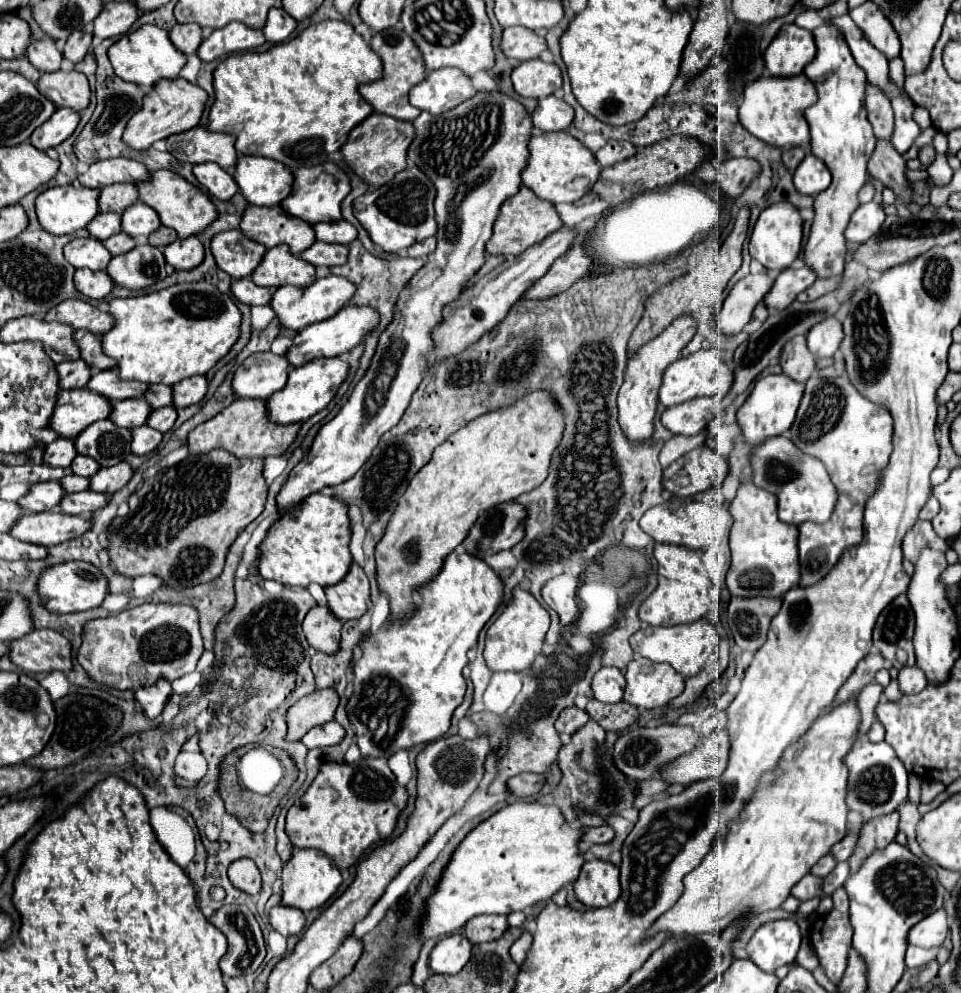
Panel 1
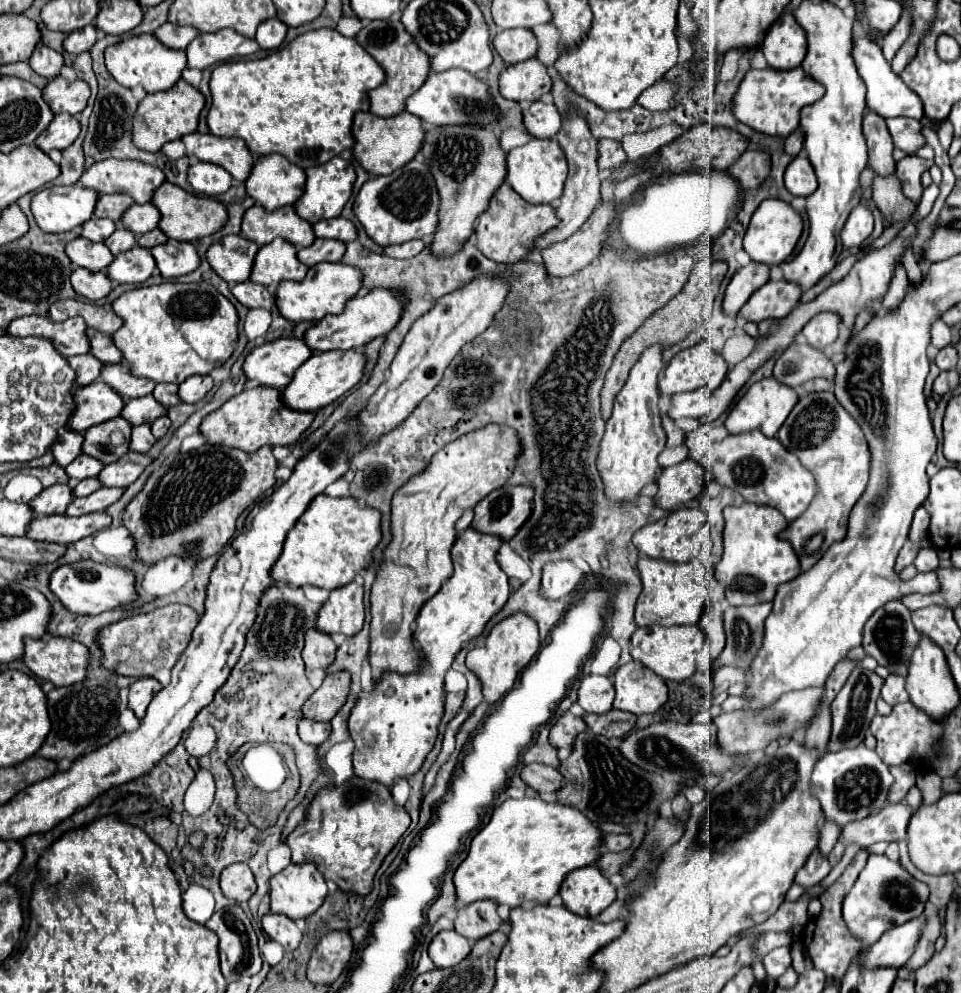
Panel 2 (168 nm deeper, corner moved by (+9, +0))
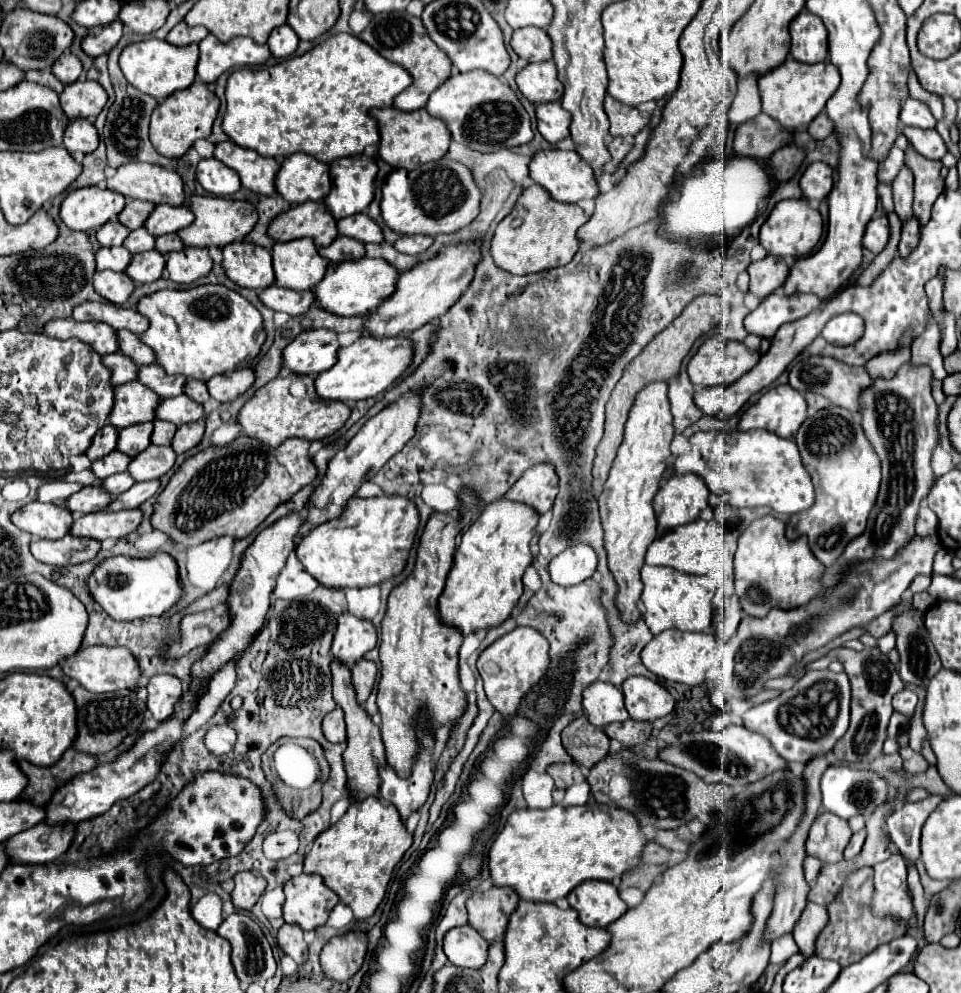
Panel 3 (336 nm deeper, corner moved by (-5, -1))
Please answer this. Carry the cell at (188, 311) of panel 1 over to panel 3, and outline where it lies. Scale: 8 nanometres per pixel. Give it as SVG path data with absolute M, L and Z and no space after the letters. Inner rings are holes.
M202 284L190 290L158 290L144 296L138 302L136 310L150 322L150 328L140 336L140 340L154 350L156 364L162 366L166 374L178 374L202 382L206 382L214 374L232 372L234 368L242 368L244 364L250 366L266 338L260 312L238 292L222 284Z

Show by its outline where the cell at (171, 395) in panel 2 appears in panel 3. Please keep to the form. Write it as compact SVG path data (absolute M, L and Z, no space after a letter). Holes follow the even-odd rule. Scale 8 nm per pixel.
M188 380L186 386L184 386L184 394L188 398L192 398L194 402L200 402L204 404L210 396L208 396L208 390L206 390L206 384L204 382L194 382L194 380Z

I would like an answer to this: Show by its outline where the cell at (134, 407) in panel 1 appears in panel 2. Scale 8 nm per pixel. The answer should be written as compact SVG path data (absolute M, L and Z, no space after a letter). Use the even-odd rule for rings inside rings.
M152 395L130 399L122 409L122 417L128 419L132 425L152 423L152 421L156 421L158 417L162 417L166 413L168 413L168 407L160 405Z

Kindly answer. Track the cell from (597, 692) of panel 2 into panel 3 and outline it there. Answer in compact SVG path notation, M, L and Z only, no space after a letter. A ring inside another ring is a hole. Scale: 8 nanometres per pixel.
M594 682L584 690L584 712L594 726L624 722L628 718L624 696L612 682Z

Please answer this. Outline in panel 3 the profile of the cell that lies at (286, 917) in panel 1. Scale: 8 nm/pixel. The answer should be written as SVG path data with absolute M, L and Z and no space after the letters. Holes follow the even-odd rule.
M284 924L278 930L278 946L296 960L296 964L306 962L308 944L304 942L304 930L298 924Z

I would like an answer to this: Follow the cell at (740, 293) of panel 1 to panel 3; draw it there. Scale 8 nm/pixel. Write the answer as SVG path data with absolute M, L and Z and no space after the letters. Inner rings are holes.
M766 256L764 260L752 262L748 266L750 274L750 292L764 300L768 294L772 294L776 288L780 288L788 276L788 266L778 256Z

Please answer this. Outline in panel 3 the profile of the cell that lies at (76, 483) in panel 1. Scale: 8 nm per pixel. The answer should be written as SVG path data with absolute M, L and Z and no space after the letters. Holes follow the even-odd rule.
M122 472L122 474L116 474L116 476L106 478L106 480L102 482L102 488L104 488L108 494L118 496L118 494L126 492L132 484L134 484L134 480L130 478L130 474L128 474L128 472Z

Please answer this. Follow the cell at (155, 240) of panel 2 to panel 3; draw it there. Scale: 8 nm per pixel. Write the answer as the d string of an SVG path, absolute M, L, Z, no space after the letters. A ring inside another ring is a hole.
M190 196L190 210L194 214L194 222L190 226L182 228L178 234L166 234L156 238L156 250L162 252L164 256L168 256L174 250L182 250L184 246L198 246L198 248L220 246L222 248L230 242L242 240L258 220L258 214L250 202L218 198L218 196Z

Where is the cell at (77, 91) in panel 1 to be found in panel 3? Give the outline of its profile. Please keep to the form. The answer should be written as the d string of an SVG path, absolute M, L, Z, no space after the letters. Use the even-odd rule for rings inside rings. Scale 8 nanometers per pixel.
M76 80L64 88L60 94L60 106L66 116L72 118L88 118L98 116L106 104L106 90L92 80Z

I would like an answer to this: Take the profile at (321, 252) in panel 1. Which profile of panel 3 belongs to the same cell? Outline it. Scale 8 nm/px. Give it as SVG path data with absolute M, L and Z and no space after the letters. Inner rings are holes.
M338 236L330 246L318 248L318 254L330 262L358 260L364 256L364 244L354 238L348 238L348 236Z

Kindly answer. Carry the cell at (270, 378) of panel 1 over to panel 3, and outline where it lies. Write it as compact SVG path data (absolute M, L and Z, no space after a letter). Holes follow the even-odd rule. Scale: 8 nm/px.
M306 330L298 334L282 352L282 368L300 376L316 376L336 362L340 344L332 330Z

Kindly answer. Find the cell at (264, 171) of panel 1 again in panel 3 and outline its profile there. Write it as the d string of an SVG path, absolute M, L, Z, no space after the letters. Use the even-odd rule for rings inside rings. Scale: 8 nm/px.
M298 152L282 160L274 184L276 192L290 204L322 200L330 192L330 172L324 162Z

